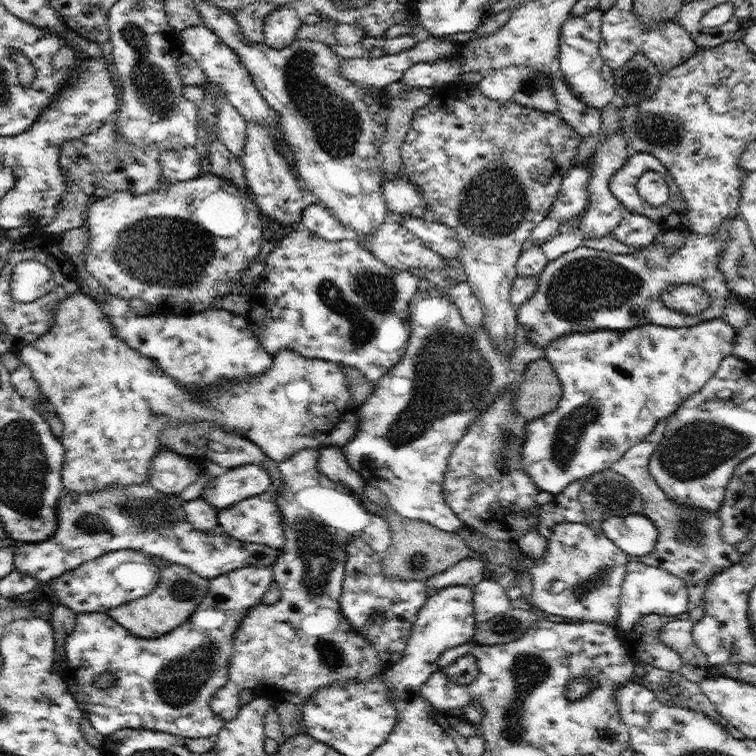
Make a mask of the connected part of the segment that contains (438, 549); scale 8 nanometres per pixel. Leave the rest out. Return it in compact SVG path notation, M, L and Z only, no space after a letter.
M366 484L362 494L366 494L371 502L378 504L382 510L380 514L388 521L392 533L390 546L381 554L383 569L388 578L403 581L427 580L465 558L478 556L458 533L448 533L433 524L399 516L389 505L387 492L376 486Z

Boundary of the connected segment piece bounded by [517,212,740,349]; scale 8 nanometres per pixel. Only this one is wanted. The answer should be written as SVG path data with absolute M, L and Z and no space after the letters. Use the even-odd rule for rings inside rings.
M739 212L728 216L714 236L702 236L697 232L686 229L686 242L670 253L660 242L656 245L650 244L648 247L638 250L636 254L610 254L610 252L600 252L592 250L584 245L576 248L573 252L566 252L560 258L548 262L544 271L540 273L536 292L529 300L526 300L517 309L517 319L521 332L525 338L529 338L533 344L546 349L551 340L556 340L561 336L571 332L592 332L600 328L610 331L624 331L636 326L645 324L658 324L664 327L691 327L706 322L707 320L722 319L726 300L732 298L732 292L726 283L726 277L720 270L720 259L726 246L730 244L729 228ZM672 285L693 285L704 289L710 297L710 306L698 314L678 314L670 311L662 302L663 290Z

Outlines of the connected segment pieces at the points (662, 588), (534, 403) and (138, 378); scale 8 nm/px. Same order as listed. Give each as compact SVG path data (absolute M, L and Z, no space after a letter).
M634 558L627 562L625 579L621 586L621 601L617 620L612 624L622 638L646 615L681 617L687 613L688 593L686 583L662 568L644 564Z
M534 359L526 365L524 380L517 390L515 407L522 420L531 421L556 410L563 390L548 359Z
M76 291L66 301L64 310L61 314L57 314L51 327L36 340L33 340L29 345L22 347L19 351L19 357L22 362L32 372L34 381L40 387L43 397L54 406L54 411L61 418L64 428L61 436L61 443L65 448L65 455L62 467L62 482L65 490L73 492L74 494L90 494L95 490L104 490L111 486L117 486L118 488L126 488L129 484L142 484L143 482L148 483L152 459L165 448L165 444L161 441L161 432L163 430L172 429L173 426L177 426L179 422L186 424L187 422L198 422L199 420L212 420L214 424L221 426L226 432L239 433L246 439L250 440L254 444L257 444L262 452L267 457L275 460L277 463L287 461L295 452L301 451L305 448L324 448L324 447L338 447L343 450L343 446L357 433L359 424L359 412L360 406L358 406L350 396L348 385L346 385L346 373L340 363L330 362L329 360L306 358L305 356L299 355L290 349L278 351L273 354L273 361L270 365L270 370L264 372L262 376L250 380L250 382L234 382L234 384L226 384L226 386L216 387L209 396L197 397L190 391L187 391L184 387L180 386L174 378L166 376L166 372L162 372L160 368L148 358L141 354L141 352L135 351L130 348L124 340L119 339L111 319L106 316L103 312L103 308L99 306L99 303L89 298L86 292Z

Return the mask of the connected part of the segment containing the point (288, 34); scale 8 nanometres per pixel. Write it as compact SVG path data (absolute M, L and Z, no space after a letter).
M282 5L276 7L264 19L264 41L270 48L280 50L290 46L295 40L302 21L296 13L296 9Z

